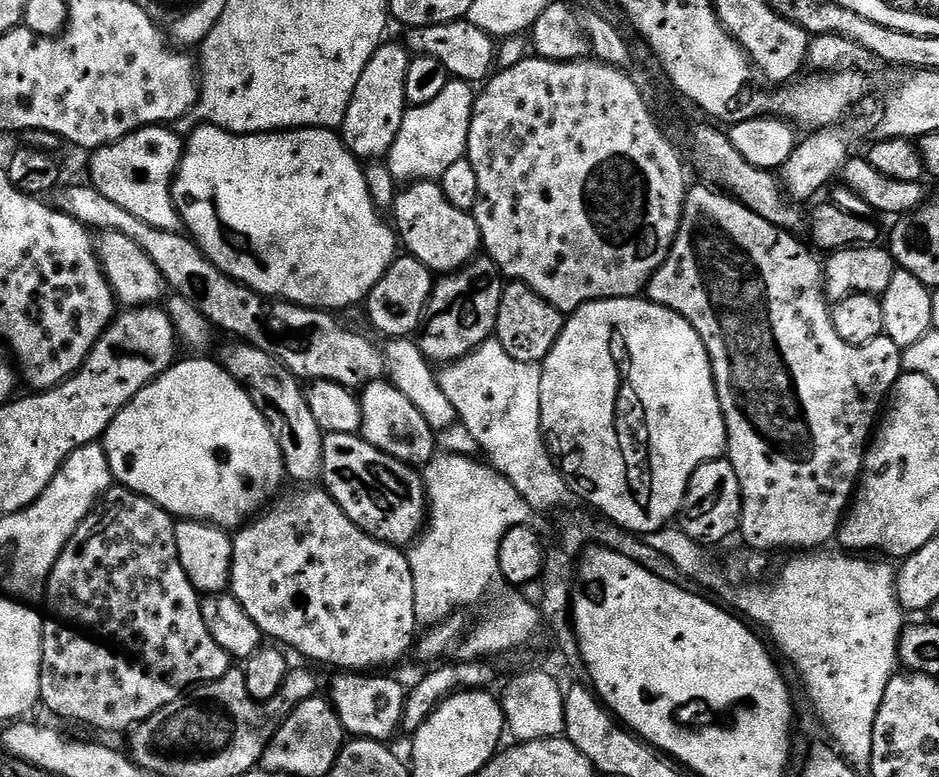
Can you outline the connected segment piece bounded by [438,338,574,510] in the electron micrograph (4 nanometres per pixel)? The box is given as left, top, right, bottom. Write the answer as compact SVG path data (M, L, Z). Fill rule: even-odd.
M490 338L461 360L443 365L438 372L442 391L450 398L459 423L464 423L473 442L485 452L487 463L505 476L534 510L560 508L574 500L540 427L540 370L540 364L510 358L499 342Z

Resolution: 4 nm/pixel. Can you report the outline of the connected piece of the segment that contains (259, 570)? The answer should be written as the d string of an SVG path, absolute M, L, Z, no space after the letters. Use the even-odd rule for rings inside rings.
M304 486L296 491L300 492L281 495L263 515L232 536L231 596L269 641L293 648L308 660L361 674L398 663L418 640L414 574L410 574L407 555L397 545L383 544L363 532L323 487Z

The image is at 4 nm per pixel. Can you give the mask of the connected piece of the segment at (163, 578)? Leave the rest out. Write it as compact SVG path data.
M113 486L100 497L95 508L74 530L74 534L68 539L67 546L62 550L58 562L54 562L52 572L48 576L46 591L43 593L43 603L48 603L48 612L43 613L44 633L42 634L42 670L40 671L40 704L48 707L56 716L64 720L77 720L80 724L89 724L92 728L101 728L104 732L124 732L135 729L144 723L170 702L179 700L189 690L220 680L233 667L233 657L228 655L214 638L210 638L210 630L206 630L206 622L202 622L202 610L200 602L201 593L186 578L186 570L182 570L182 562L178 558L178 542L176 541L177 521L160 508L152 500L140 496L137 492L131 492L123 486Z

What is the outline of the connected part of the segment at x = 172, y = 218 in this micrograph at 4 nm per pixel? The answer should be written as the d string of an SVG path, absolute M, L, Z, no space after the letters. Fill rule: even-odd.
M152 124L149 128L140 128L131 132L126 138L122 138L113 144L107 144L95 149L91 153L92 161L88 164L88 172L92 187L110 198L110 202L118 202L122 210L134 214L134 218L142 218L142 222L150 222L150 226L156 226L158 230L181 231L180 215L172 201L172 182L176 178L176 172L180 168L180 160L184 157L185 141L168 126Z

